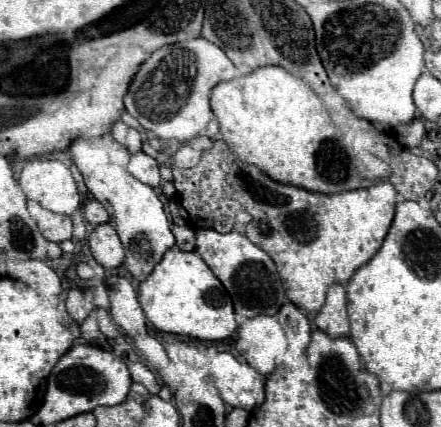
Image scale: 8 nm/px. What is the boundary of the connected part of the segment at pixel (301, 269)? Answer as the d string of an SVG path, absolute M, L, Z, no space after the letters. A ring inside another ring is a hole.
M213 141L195 167L173 167L173 185L183 209L203 225L197 229L225 233L233 229L231 217L243 207L253 217L253 223L247 225L249 239L273 255L287 297L305 311L319 311L325 303L329 285L335 281L349 281L355 269L379 249L389 229L397 197L393 185L387 181L343 193L321 193L281 183L259 167L237 159L225 141ZM257 221L267 221L271 225L271 235L263 237L255 225Z

